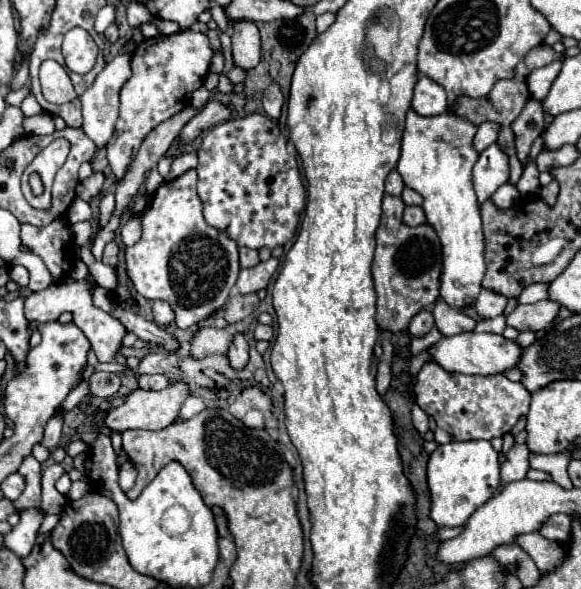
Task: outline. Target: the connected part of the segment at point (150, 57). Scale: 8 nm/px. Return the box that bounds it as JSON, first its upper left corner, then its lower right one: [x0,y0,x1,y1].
[107,30,213,178]

